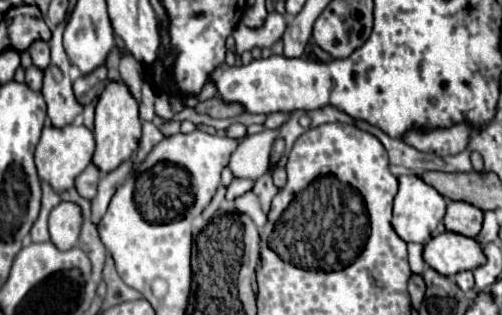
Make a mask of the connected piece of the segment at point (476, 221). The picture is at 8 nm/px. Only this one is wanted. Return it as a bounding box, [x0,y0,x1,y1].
[443,202,483,238]

